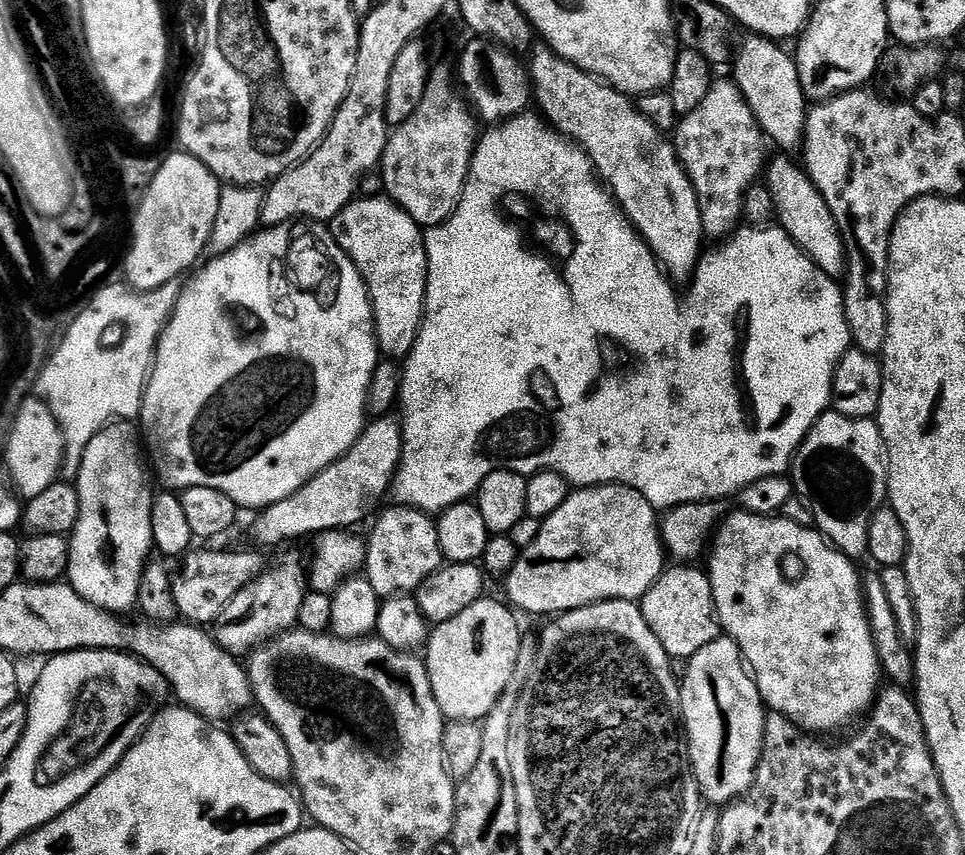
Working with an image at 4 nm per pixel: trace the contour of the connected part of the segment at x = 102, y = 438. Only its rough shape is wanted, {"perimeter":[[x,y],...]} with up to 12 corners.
{"perimeter":[[128,428],[82,448],[66,576],[137,607],[154,491]]}

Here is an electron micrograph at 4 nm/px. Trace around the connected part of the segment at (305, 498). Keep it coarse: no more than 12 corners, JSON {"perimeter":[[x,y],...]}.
{"perimeter":[[373,419],[290,498],[263,509],[268,548],[360,524],[389,495],[402,424]]}

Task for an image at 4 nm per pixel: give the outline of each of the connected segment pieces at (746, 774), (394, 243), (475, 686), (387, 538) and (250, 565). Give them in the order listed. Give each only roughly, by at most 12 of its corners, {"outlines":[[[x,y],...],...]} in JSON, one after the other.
{"outlines":[[[740,643],[689,657],[688,754],[703,799],[750,790],[766,705]],[[353,199],[334,235],[368,286],[378,343],[404,358],[422,324],[421,225]],[[482,598],[431,629],[434,698],[452,722],[505,699],[520,624]],[[385,507],[366,544],[380,598],[415,593],[446,560],[429,513]],[[195,552],[171,584],[177,613],[212,626],[260,577],[256,552]]]}

